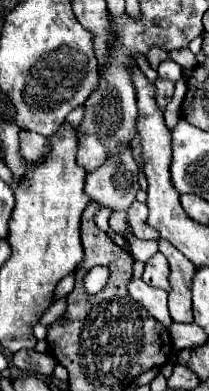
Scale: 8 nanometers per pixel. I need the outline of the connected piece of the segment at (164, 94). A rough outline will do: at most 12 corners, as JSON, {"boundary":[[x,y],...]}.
{"boundary":[[156,80],[156,104],[166,110],[174,94],[174,82]]}

